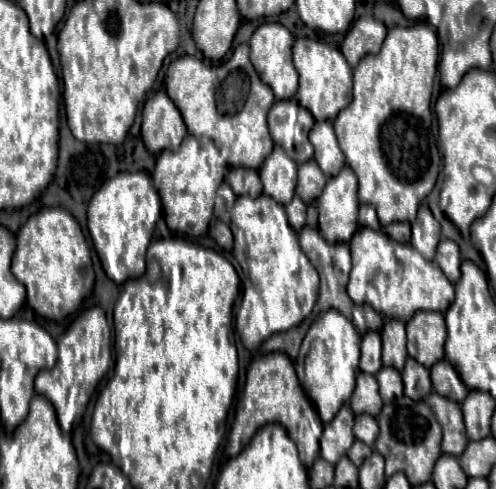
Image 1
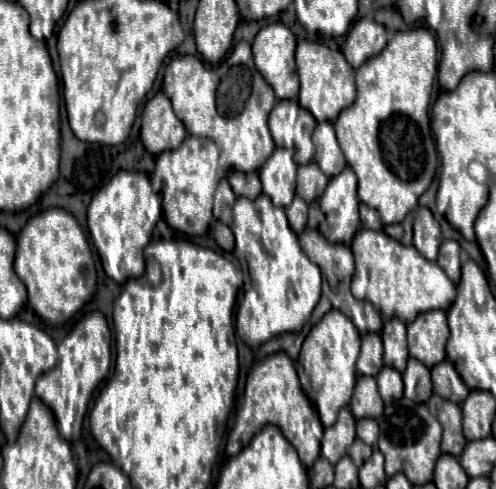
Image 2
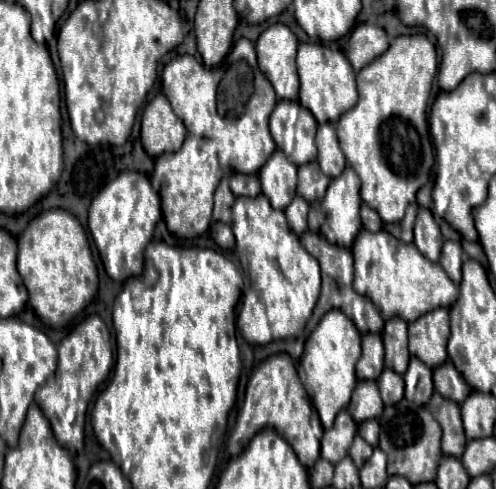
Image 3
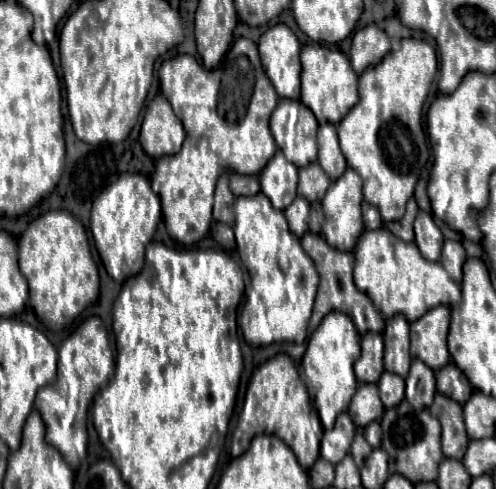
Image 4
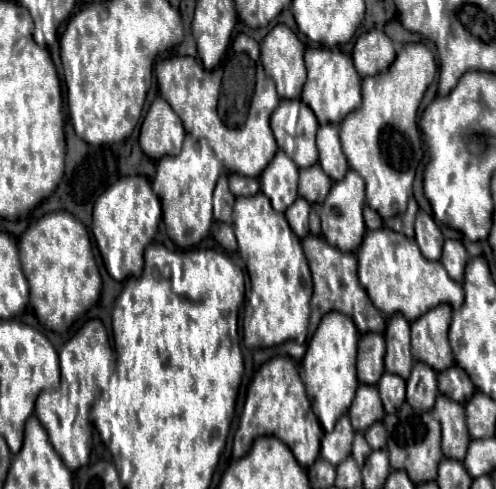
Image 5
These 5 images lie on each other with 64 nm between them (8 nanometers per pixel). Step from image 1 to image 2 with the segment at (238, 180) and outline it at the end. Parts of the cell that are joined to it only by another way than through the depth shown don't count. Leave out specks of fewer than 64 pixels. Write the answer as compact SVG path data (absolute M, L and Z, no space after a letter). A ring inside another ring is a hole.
M234 170L228 176L228 182L234 190L236 196L246 196L246 198L256 198L262 192L262 184L256 172L238 172Z

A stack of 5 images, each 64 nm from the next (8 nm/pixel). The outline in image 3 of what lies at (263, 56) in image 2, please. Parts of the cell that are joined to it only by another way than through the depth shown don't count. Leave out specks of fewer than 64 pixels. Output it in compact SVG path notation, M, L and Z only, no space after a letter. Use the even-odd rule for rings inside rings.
M272 24L256 40L256 56L260 72L272 82L276 96L298 100L298 72L296 72L298 40L286 24Z

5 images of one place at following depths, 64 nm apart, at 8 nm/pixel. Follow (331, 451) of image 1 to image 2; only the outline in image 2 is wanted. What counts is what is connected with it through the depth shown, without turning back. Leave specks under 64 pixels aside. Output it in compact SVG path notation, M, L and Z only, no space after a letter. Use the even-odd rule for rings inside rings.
M344 406L338 414L338 420L324 430L324 438L322 438L322 456L330 462L336 464L342 456L346 456L348 448L352 446L356 434L354 434L354 424L356 418L352 416L350 408Z

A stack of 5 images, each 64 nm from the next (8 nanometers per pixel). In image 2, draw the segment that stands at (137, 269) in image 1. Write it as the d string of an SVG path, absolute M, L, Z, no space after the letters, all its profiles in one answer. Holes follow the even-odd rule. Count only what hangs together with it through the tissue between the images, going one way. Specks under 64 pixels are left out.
M118 172L96 192L88 206L88 230L108 278L124 282L144 274L144 248L161 218L162 201L152 190L150 178L144 172Z

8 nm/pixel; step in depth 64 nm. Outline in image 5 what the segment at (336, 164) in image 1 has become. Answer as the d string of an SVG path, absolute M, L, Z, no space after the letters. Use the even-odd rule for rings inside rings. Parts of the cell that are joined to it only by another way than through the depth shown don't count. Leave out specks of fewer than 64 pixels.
M336 124L320 126L316 144L318 144L318 152L320 152L320 166L324 168L324 172L328 172L328 176L332 176L332 180L340 180L340 176L344 176L344 172L348 170L348 162L340 148L338 126Z

